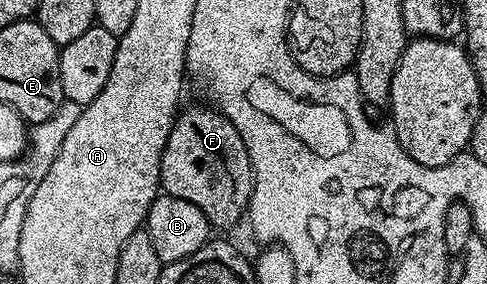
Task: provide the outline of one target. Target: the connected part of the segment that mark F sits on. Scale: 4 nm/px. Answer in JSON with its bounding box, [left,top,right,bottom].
[160,106,252,228]

